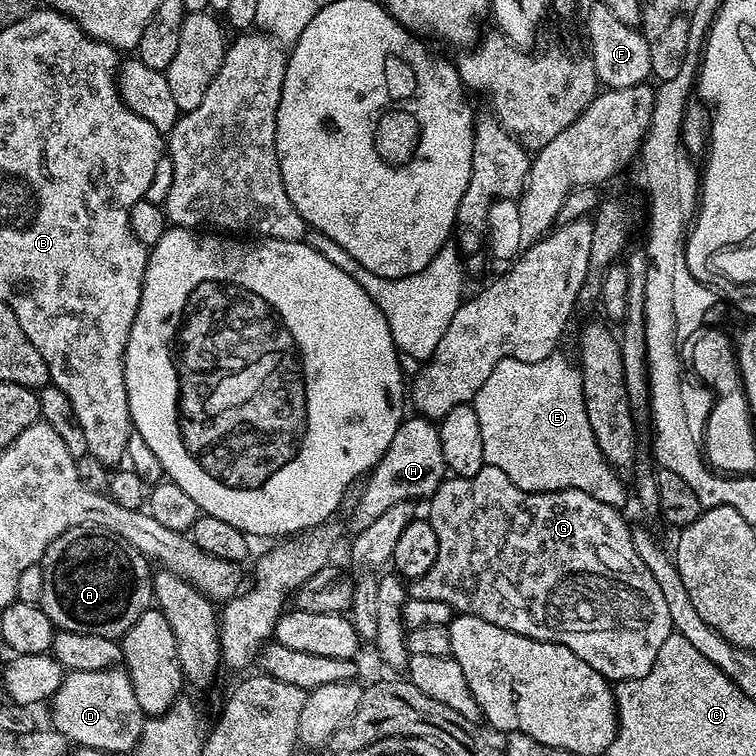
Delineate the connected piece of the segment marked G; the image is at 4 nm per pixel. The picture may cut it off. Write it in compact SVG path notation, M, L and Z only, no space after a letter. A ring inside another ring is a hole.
M487 466L473 476L445 478L430 497L430 504L432 509L426 512L426 518L434 526L434 534L438 534L438 558L434 558L434 566L430 566L422 578L411 581L411 598L434 598L437 602L446 602L457 613L486 618L486 622L494 622L494 626L502 626L502 630L566 646L574 650L582 662L590 662L590 666L594 666L594 670L598 670L598 674L602 674L609 682L642 678L654 666L654 658L658 658L662 642L666 642L666 638L674 632L670 609L666 607L666 598L662 598L658 582L654 582L654 574L650 574L642 558L638 558L638 550L634 550L632 528L624 521L625 513L621 509L606 502L598 502L598 498L577 488L567 488L561 492L527 492L514 486L514 482L510 482L502 470Z

